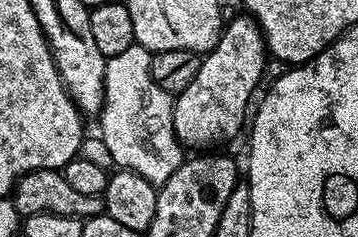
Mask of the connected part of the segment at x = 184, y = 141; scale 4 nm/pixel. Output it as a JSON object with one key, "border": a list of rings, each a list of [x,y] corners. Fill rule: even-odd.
{"border":[[[242,16],[235,17],[232,21],[230,18],[224,24],[219,42],[200,60],[193,83],[189,83],[189,87],[185,87],[185,91],[174,98],[173,131],[179,144],[188,150],[211,151],[223,147],[226,141],[233,140],[242,129],[244,132],[249,117],[247,104],[263,77],[263,68],[269,62],[269,54],[267,41],[255,18]]]}

